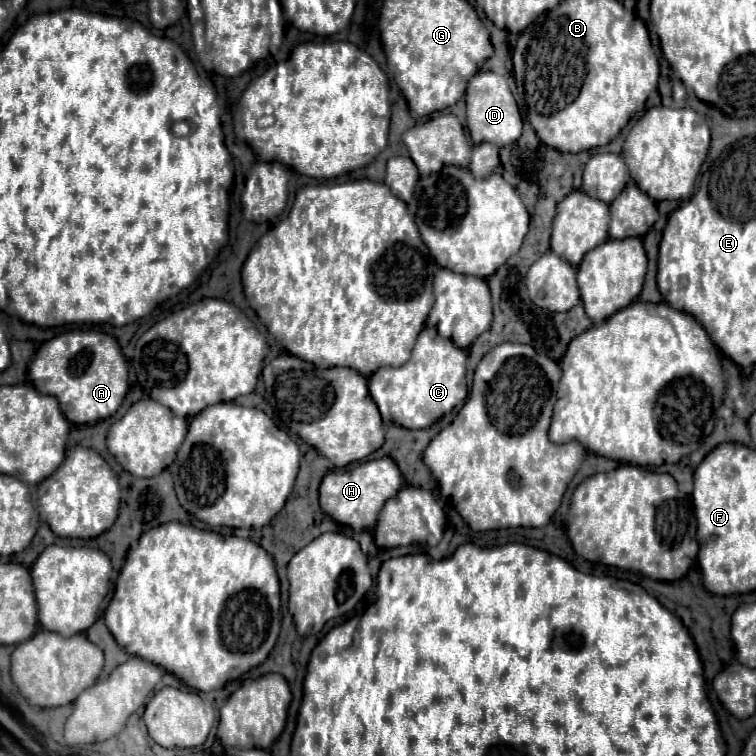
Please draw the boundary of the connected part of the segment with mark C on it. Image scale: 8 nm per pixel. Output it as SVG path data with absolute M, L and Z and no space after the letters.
M424 327L412 349L412 359L402 367L378 369L368 385L384 423L426 429L466 399L466 351L458 349L450 339L440 337L434 327Z

